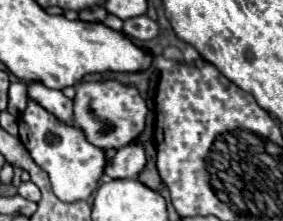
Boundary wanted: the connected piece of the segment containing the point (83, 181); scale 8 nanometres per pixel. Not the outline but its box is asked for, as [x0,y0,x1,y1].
[18,100,106,202]

